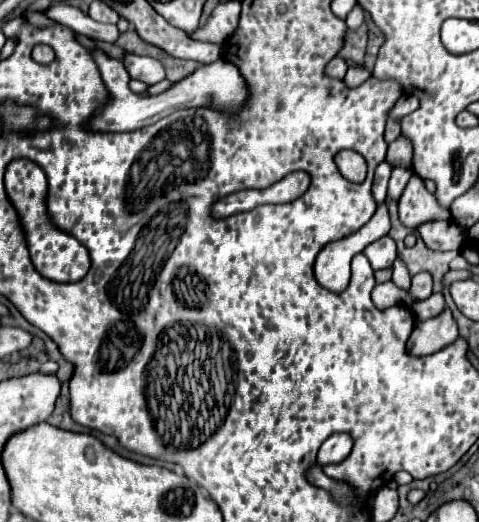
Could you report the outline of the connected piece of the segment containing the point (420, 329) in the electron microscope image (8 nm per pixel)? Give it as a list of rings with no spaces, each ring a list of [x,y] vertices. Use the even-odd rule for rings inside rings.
[[[444,309],[444,313],[440,313],[438,317],[418,323],[406,347],[412,357],[426,357],[430,353],[438,353],[456,339],[458,339],[456,321],[452,319],[450,309]]]

